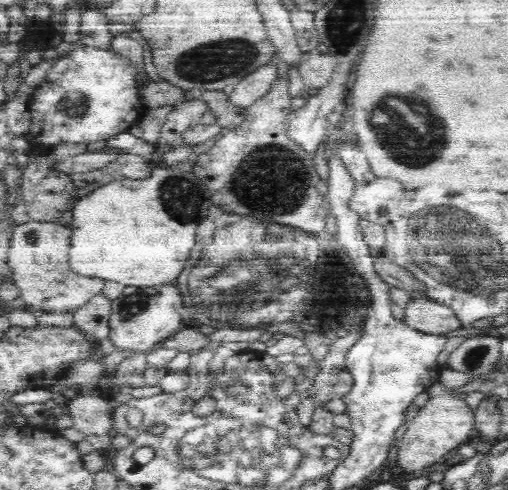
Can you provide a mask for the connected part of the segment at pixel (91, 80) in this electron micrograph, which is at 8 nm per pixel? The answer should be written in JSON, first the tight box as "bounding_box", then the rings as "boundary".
{"bounding_box":[26,44,147,148],"boundary":[[[83,44],[60,57],[30,98],[32,128],[26,140],[50,148],[68,141],[88,144],[128,131],[147,109],[140,93],[143,73],[130,57],[111,48]]]}

